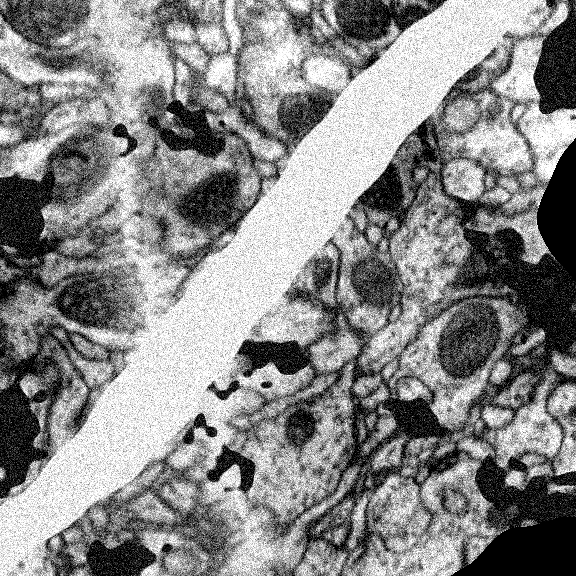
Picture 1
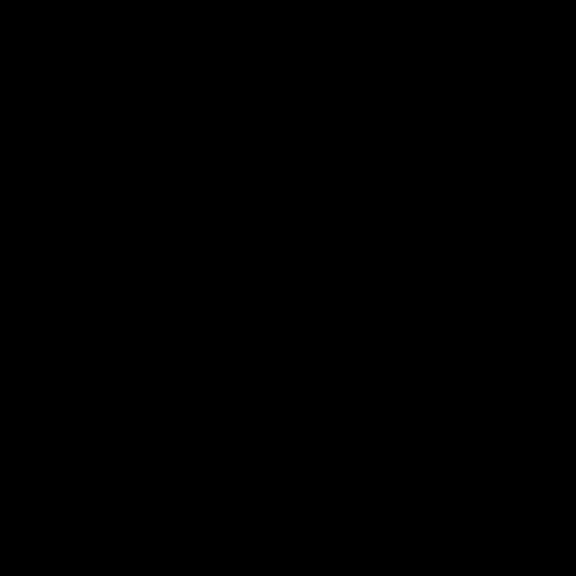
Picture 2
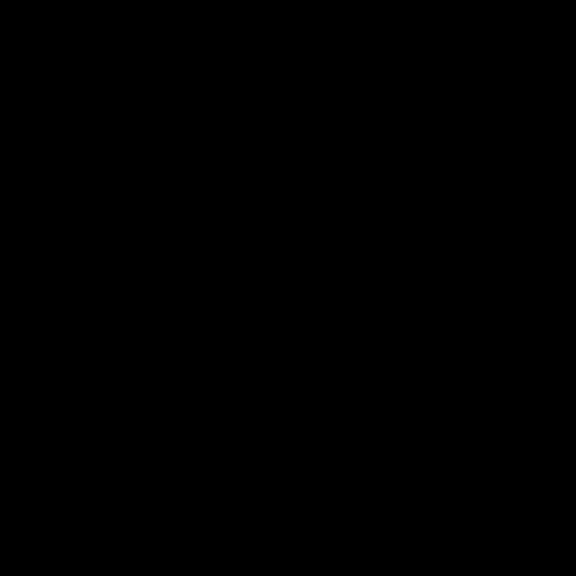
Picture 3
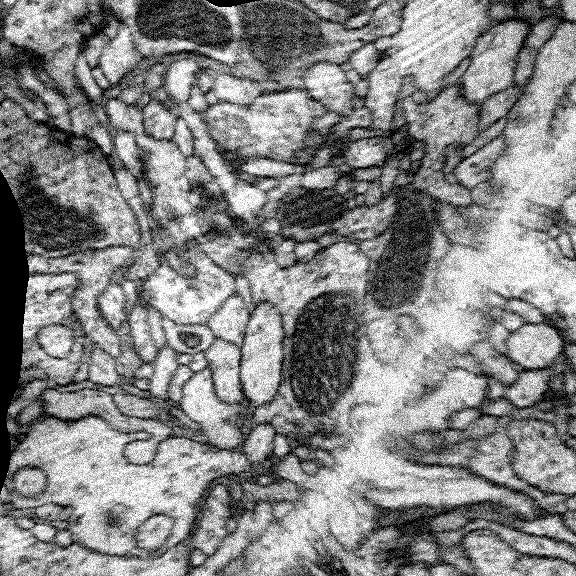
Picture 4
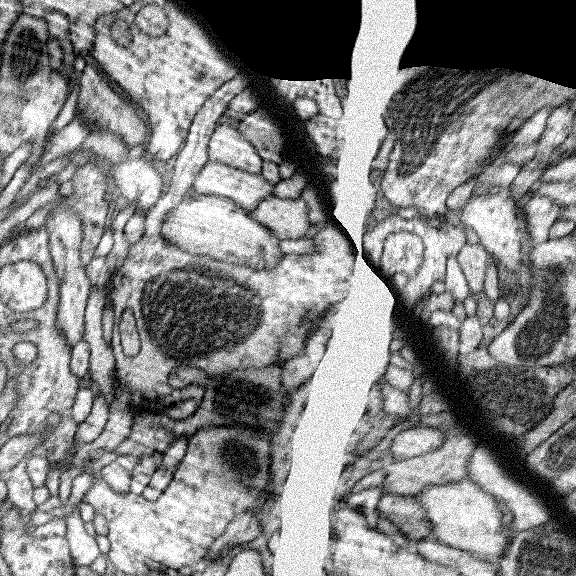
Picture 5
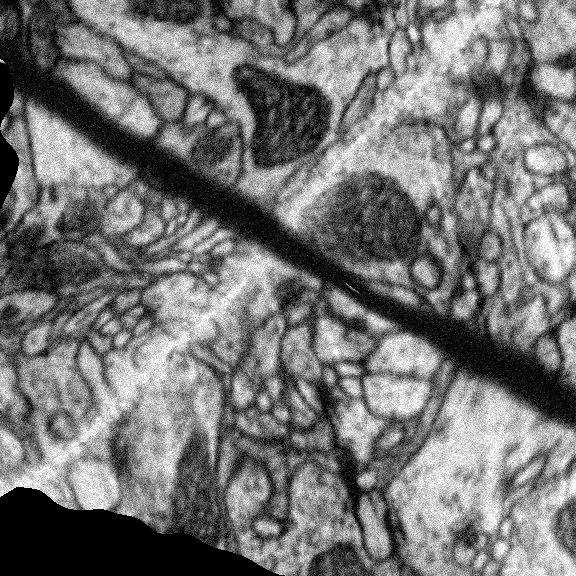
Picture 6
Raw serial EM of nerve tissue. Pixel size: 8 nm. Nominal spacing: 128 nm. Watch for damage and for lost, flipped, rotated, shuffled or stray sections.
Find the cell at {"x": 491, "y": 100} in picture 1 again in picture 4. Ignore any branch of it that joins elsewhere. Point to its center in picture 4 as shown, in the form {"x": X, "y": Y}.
{"x": 439, "y": 121}

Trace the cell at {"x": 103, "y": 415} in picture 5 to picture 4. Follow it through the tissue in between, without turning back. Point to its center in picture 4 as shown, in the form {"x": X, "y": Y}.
{"x": 497, "y": 408}

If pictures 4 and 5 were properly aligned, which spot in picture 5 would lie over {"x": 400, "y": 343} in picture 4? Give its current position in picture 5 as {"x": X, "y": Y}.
{"x": 179, "y": 396}

